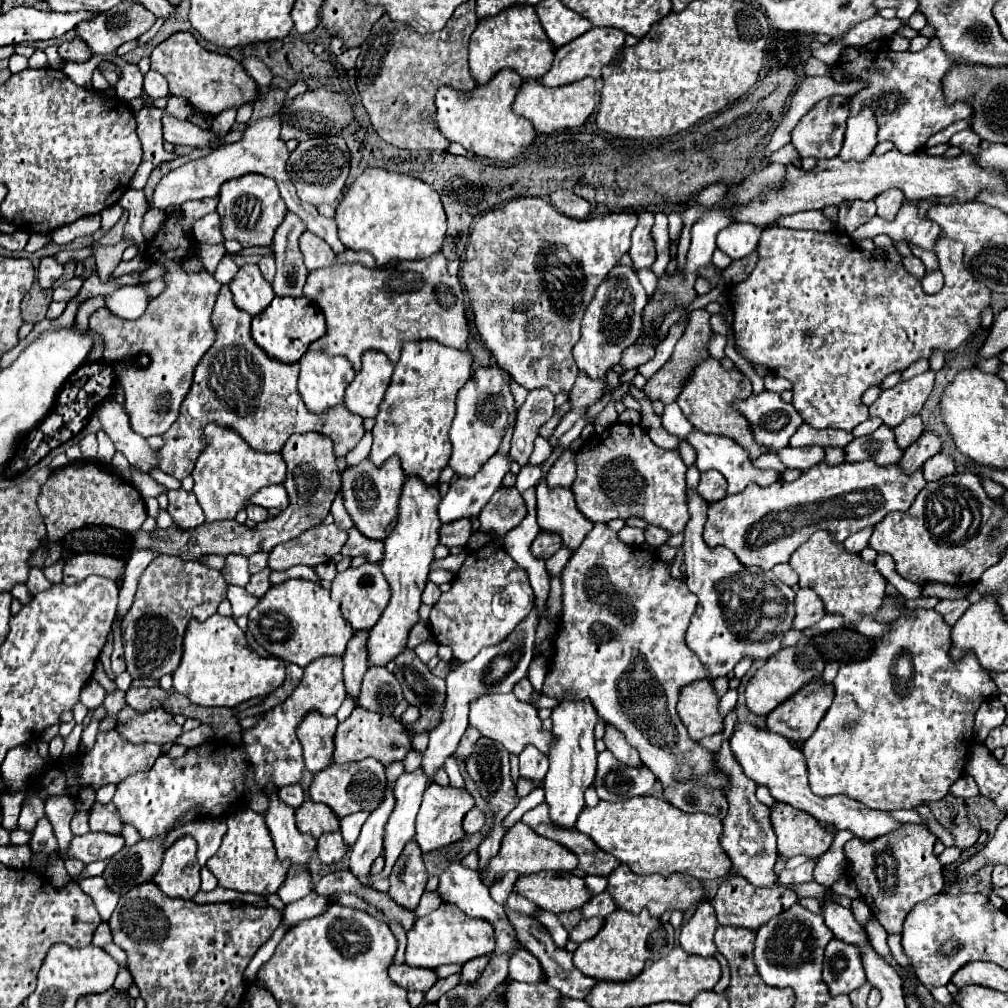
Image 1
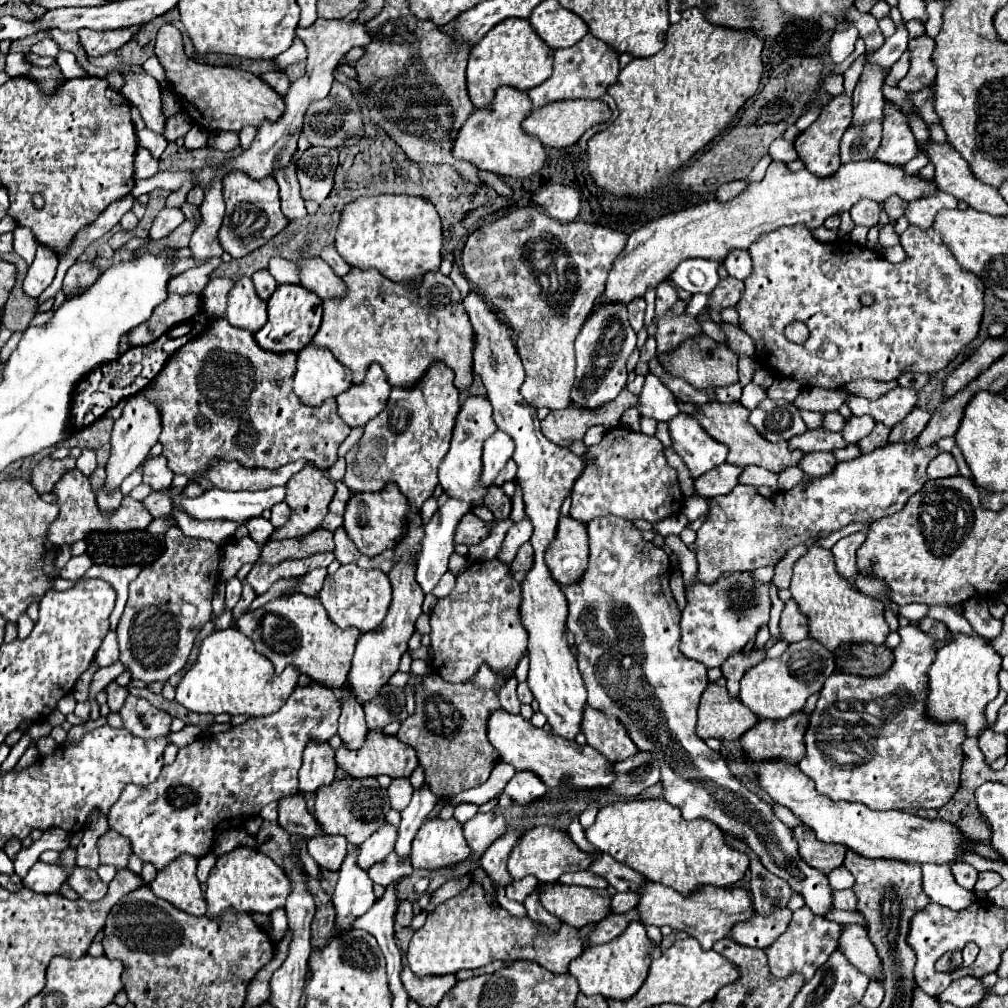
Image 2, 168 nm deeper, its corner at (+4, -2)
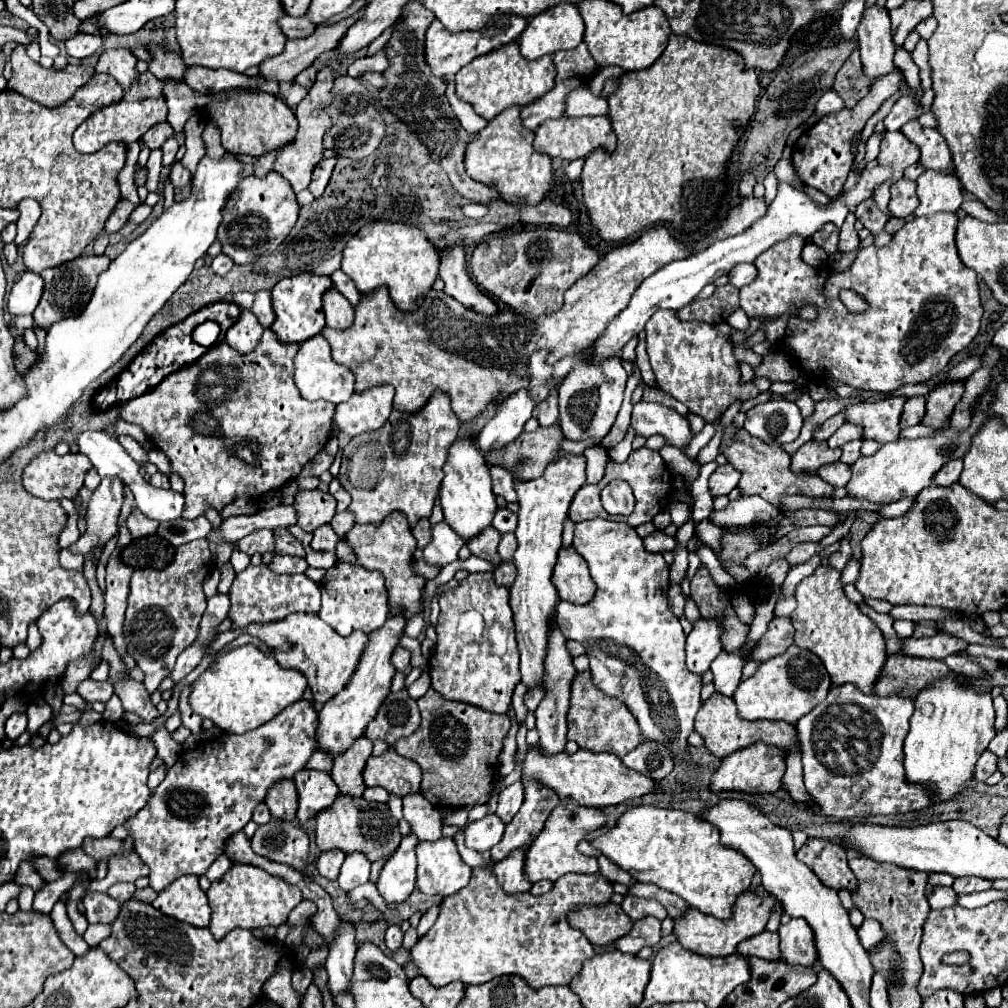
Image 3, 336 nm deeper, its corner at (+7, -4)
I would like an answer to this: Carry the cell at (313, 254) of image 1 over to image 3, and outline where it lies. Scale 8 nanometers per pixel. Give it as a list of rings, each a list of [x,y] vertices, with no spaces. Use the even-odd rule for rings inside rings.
[[[333,287],[333,291],[325,293],[323,299],[323,313],[325,313],[325,327],[331,329],[347,329],[353,325],[355,313],[349,303],[345,303],[345,297]]]

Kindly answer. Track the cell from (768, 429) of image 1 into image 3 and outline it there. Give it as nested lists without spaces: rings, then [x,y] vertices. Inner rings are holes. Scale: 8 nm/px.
[[[767,401],[747,411],[745,429],[749,435],[765,443],[791,443],[799,437],[803,417],[791,401]]]

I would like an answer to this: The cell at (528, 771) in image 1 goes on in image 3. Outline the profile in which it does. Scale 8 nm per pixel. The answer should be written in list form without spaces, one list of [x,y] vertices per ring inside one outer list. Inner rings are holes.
[[[519,781],[519,783],[509,785],[509,787],[501,793],[499,807],[497,807],[497,813],[495,813],[495,815],[507,825],[507,823],[513,819],[515,811],[519,811],[521,803],[523,803],[523,787],[521,787],[521,781]]]

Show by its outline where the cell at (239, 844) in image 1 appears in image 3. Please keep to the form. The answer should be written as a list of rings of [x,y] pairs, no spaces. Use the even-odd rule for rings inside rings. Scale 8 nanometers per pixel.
[[[235,863],[231,871],[221,879],[215,881],[209,891],[209,905],[213,909],[209,931],[217,941],[221,941],[229,931],[241,929],[259,929],[259,927],[279,927],[287,921],[289,913],[303,901],[299,887],[285,883],[281,877],[269,875],[259,867]]]

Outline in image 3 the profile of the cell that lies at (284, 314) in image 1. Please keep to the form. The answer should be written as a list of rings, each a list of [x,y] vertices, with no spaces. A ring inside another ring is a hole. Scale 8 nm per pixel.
[[[301,273],[293,275],[287,279],[281,279],[271,295],[273,295],[273,311],[275,311],[275,323],[271,329],[277,333],[277,337],[283,343],[301,343],[307,341],[309,337],[317,335],[321,327],[325,327],[323,319],[323,295],[333,287],[333,281],[329,275],[311,275],[311,273]]]

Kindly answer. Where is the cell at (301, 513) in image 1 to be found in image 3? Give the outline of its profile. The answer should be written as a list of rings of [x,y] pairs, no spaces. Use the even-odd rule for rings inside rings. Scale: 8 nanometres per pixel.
[[[315,489],[315,491],[297,493],[295,505],[299,509],[297,511],[299,513],[297,525],[301,529],[313,533],[317,527],[331,523],[333,515],[335,515],[337,501],[329,493],[321,493],[319,489]]]

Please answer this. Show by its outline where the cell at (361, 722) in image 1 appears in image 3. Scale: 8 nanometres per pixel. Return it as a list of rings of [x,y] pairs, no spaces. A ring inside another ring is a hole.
[[[387,749],[381,757],[369,757],[363,779],[367,787],[383,787],[397,797],[405,797],[419,793],[421,767]]]

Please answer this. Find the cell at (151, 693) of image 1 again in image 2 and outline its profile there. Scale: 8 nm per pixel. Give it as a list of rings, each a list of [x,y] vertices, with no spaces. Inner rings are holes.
[[[110,683],[110,687],[108,687],[108,705],[110,705],[110,711],[118,713],[128,695],[130,695],[128,687],[122,687],[118,683]]]

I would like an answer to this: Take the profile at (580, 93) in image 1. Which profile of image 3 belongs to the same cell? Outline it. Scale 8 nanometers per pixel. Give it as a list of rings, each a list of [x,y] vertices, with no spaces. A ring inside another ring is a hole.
[[[559,117],[549,119],[549,123],[543,123],[535,131],[533,147],[549,157],[561,157],[565,161],[585,159],[595,149],[613,151],[617,145],[617,139],[613,137],[613,129],[609,123],[609,117]]]

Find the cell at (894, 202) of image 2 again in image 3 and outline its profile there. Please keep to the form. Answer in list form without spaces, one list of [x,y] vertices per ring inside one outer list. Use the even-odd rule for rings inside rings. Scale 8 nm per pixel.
[[[899,179],[891,187],[891,201],[889,201],[889,213],[891,217],[907,217],[919,207],[917,197],[917,183],[911,179]]]

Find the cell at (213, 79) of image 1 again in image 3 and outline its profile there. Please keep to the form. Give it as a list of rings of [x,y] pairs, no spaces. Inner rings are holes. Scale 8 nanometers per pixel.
[[[221,91],[215,97],[229,95],[227,101],[215,99],[207,109],[205,117],[215,121],[221,127],[223,147],[229,153],[245,153],[253,157],[261,157],[269,151],[277,151],[295,141],[297,135],[297,117],[295,113],[279,99],[269,93],[251,93],[251,91]]]

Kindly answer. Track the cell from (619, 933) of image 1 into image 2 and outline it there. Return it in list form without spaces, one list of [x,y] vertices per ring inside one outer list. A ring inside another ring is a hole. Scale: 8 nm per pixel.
[[[630,921],[628,927],[624,929],[622,935],[616,939],[596,945],[596,947],[586,947],[580,957],[576,957],[570,963],[568,973],[578,979],[580,991],[584,995],[602,995],[608,999],[630,999],[644,983],[652,959],[660,957],[662,951],[660,947],[646,935],[646,927],[640,921]]]

